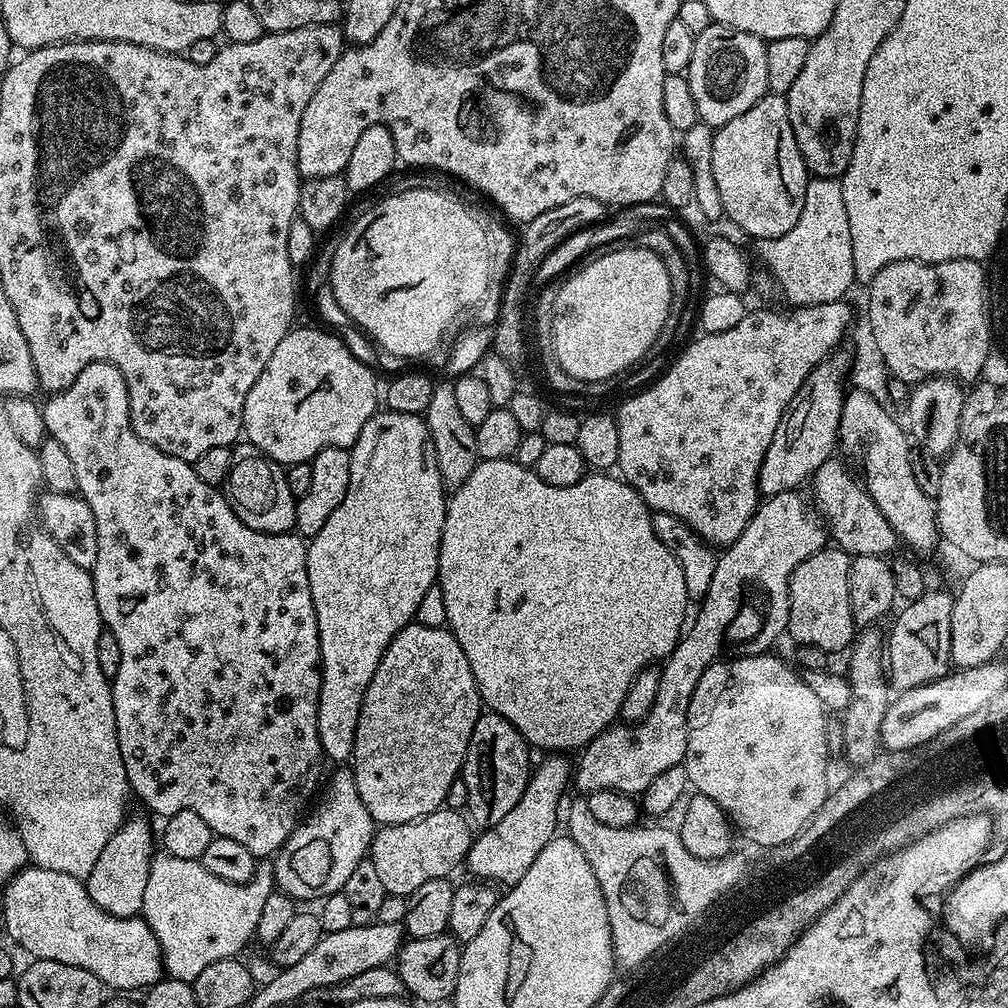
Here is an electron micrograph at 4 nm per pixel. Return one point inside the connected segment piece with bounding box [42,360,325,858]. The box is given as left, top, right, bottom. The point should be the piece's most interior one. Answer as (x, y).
(216, 698)

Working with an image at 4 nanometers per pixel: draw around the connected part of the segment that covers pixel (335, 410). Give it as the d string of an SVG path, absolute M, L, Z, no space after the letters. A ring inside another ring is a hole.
M293 327L278 342L270 362L266 362L266 370L258 374L258 382L246 394L243 435L261 456L268 456L281 466L307 464L327 448L351 449L358 434L362 434L362 426L378 411L378 384L376 388L373 369L359 361L339 335L320 328Z

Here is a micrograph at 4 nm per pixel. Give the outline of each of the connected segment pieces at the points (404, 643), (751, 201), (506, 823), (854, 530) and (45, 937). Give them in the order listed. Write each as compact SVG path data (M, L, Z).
M415 622L407 624L390 642L390 646L382 654L382 662L378 662L378 670L374 670L374 678L370 678L370 686L364 695L362 710L358 714L358 730L350 761L350 771L356 781L360 800L366 806L366 810L370 810L373 821L377 825L405 824L445 807L444 799L450 790L450 782L454 782L461 775L470 734L474 734L474 722L478 722L481 715L482 701L478 686L474 682L474 670L470 670L470 662L466 662L466 654L462 646L458 646L452 631L447 627L422 626Z
M765 94L746 114L738 114L738 118L730 118L730 122L715 129L714 182L718 182L718 194L722 194L724 215L738 222L753 241L778 238L793 230L809 179L783 95Z
M548 754L543 758L545 760L541 764L539 761L533 767L526 790L522 794L522 798L518 798L514 810L510 810L510 814L506 814L506 818L502 818L502 822L498 822L492 828L483 829L473 839L468 851L466 868L476 875L473 877L477 881L491 882L496 886L517 884L522 878L522 874L526 874L526 870L530 870L534 858L538 858L538 854L542 854L546 842L550 842L558 834L556 819L559 816L561 819L562 816L560 799L563 798L568 784L570 788L570 781L574 776L574 764L571 759L568 761L569 757L564 754Z
M839 458L822 462L822 466L818 466L810 481L813 496L811 499L826 521L828 535L835 547L847 552L851 557L887 557L888 552L894 551L896 544L898 545L897 534L890 526L890 522L886 522L882 510L878 510L868 489L855 475L853 476L844 469L844 464Z
M25 866L20 869L19 872L16 873L15 876L12 877L11 880L7 881L3 885L4 888L4 928L6 931L8 931L8 936L10 939L13 940L16 944L21 944L22 947L25 948L26 951L29 952L29 957L38 959L38 960L49 960L50 962L66 962L66 966L78 966L82 970L90 970L90 974L94 974L94 978L98 978L103 982L104 985L106 985L109 989L117 988L117 993L120 994L132 994L132 991L135 990L135 988L140 988L139 990L147 990L152 987L153 984L158 983L160 979L165 975L164 971L164 959L162 958L162 950L158 946L158 938L154 938L154 932L150 930L150 926L147 924L146 921L144 921L143 918L140 916L127 916L126 918L118 918L117 916L111 916L110 914L106 914L106 910L102 910L98 906L94 906L94 898L90 898L90 894L88 893L88 885L83 880L79 880L78 878L74 878L70 874L62 874L58 870L46 870L45 868L38 868L35 866Z

